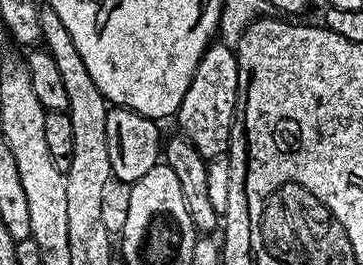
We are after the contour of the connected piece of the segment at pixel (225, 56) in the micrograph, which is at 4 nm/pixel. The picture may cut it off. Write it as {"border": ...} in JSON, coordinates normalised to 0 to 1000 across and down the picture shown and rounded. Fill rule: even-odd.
{"border":[[[595,155],[573,170],[570,192],[543,242],[543,272],[521,317],[521,347],[510,347],[510,377],[499,377],[499,408],[488,457],[501,502],[573,604],[623,585],[636,543],[636,472],[647,464],[647,419],[661,381],[658,317],[664,283],[653,257],[647,192]]]}

